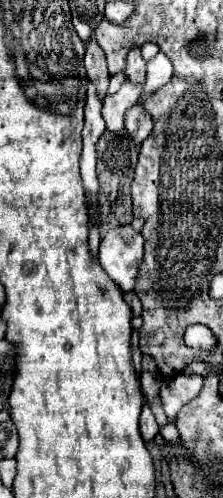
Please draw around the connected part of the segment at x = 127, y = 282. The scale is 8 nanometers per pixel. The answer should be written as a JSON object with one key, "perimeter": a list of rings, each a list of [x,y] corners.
{"perimeter":[[[131,226],[109,230],[99,246],[99,262],[123,292],[133,292],[143,262],[143,236]]]}

